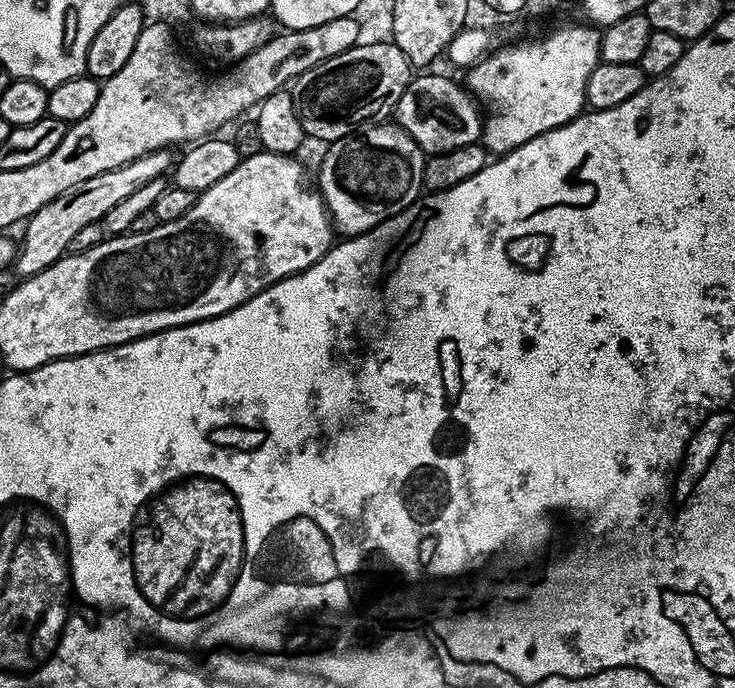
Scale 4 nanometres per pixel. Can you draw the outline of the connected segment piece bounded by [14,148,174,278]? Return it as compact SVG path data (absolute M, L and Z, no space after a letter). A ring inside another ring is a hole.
M159 148L156 152L144 154L142 158L134 158L134 162L126 162L114 170L106 170L102 174L94 174L94 178L86 178L86 182L78 182L78 186L70 186L70 190L66 190L66 194L58 194L58 198L46 202L46 206L42 206L42 210L38 210L28 217L23 225L23 228L25 227L24 241L22 239L19 241L14 261L14 272L17 272L17 277L33 276L49 268L51 264L58 262L61 256L71 249L74 237L83 228L91 224L101 223L104 216L110 214L110 210L114 210L114 206L118 206L118 202L123 202L124 199L130 198L130 194L134 194L134 190L142 190L142 186L146 186L146 182L154 182L167 177L167 172L169 175L174 168L174 156L171 156L170 153L171 151L168 148Z

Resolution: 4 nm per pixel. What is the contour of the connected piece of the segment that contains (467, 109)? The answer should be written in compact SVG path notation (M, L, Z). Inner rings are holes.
M413 75L394 113L399 124L426 154L449 152L475 144L482 136L482 108L467 87L455 84L448 76Z

